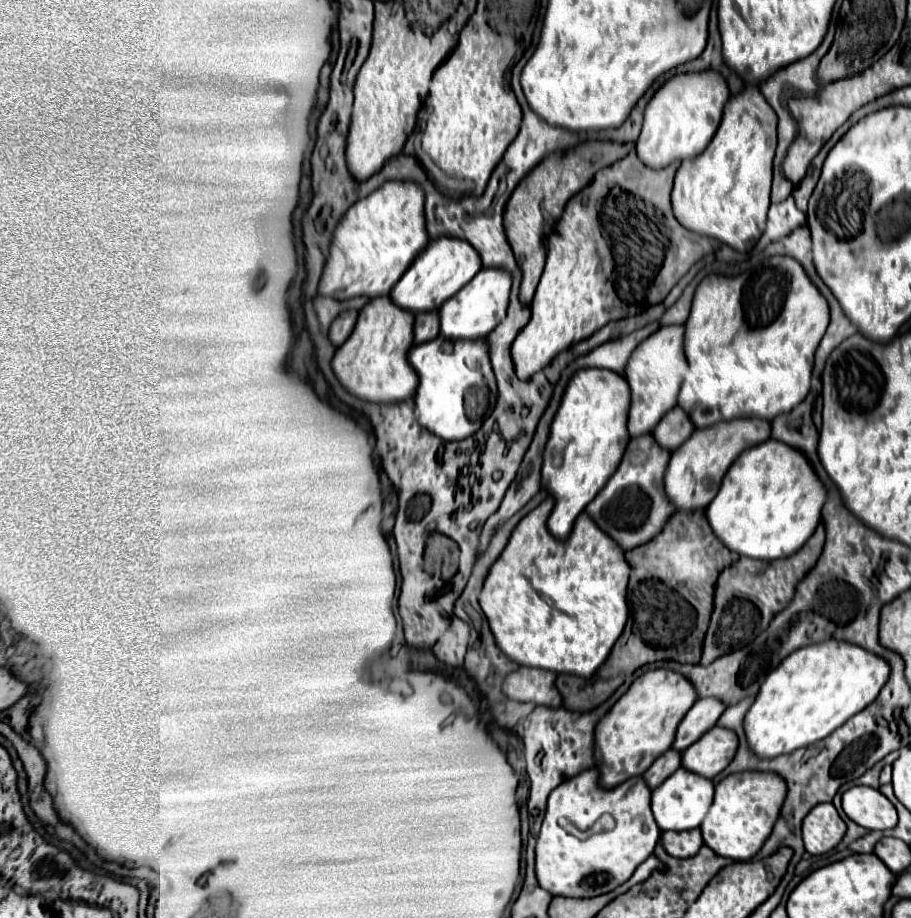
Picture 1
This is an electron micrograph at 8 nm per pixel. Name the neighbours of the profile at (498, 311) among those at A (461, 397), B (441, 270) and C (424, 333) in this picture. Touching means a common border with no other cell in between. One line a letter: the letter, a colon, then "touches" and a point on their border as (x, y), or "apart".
A: touches (461, 340)
B: touches (459, 289)
C: touches (439, 322)

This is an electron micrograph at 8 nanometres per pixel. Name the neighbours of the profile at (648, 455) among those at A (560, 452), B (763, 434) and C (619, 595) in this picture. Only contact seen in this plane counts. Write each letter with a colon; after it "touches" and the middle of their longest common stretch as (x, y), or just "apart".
A: touches (609, 477)
B: touches (663, 485)
C: touches (604, 531)

